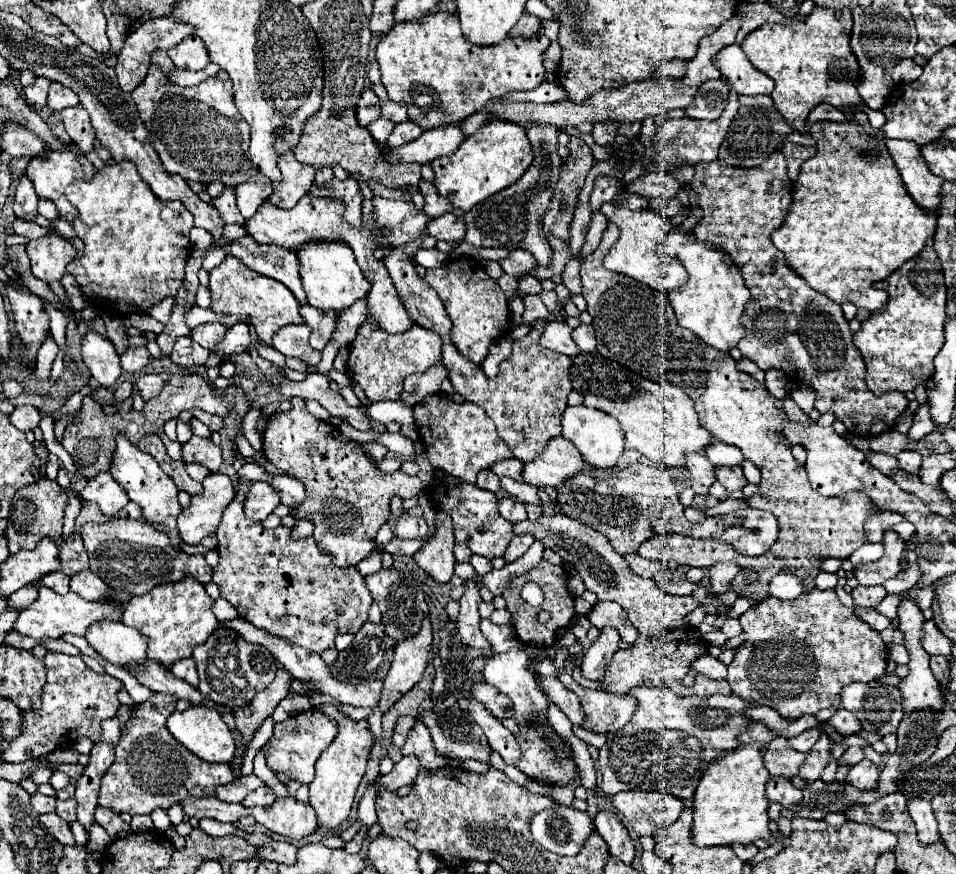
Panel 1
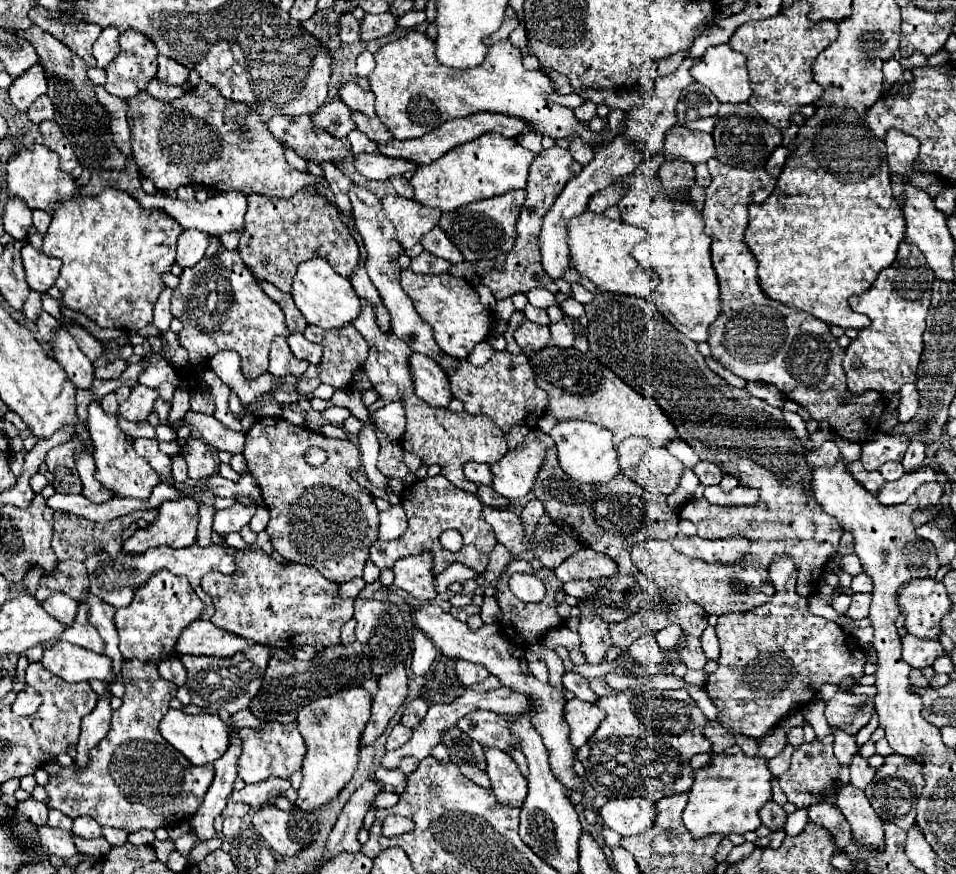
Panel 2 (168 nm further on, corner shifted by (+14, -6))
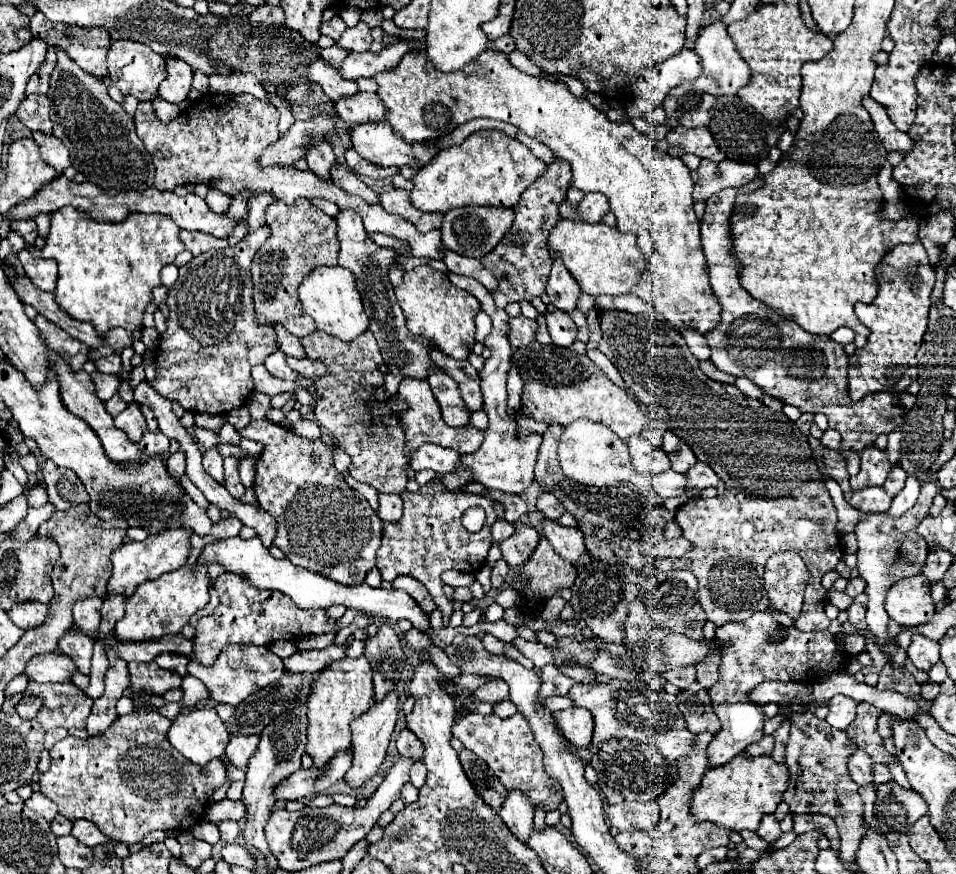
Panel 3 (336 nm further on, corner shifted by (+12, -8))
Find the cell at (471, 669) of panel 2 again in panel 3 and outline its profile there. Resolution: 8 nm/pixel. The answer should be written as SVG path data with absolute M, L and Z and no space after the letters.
M486 676L484 678L486 682L474 690L474 698L476 700L486 700L490 704L502 700L502 698L508 698L508 688L506 688L506 682L502 678L494 678L494 676Z

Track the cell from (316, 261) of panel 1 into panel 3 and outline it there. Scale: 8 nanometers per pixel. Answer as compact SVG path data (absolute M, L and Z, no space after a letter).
M340 266L314 268L298 286L298 294L304 306L304 312L314 318L318 330L324 330L344 342L350 342L368 328L368 316L364 312L362 298L356 288L354 274L346 268L340 268Z

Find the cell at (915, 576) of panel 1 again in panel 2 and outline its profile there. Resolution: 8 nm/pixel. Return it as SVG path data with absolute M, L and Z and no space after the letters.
M858 574L852 578L852 586L854 592L870 592L872 590L872 578L868 578L868 574Z

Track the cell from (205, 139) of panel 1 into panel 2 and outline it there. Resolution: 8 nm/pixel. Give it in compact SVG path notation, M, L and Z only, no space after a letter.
M200 80L198 86L174 102L160 102L148 92L140 92L128 104L132 154L140 172L162 192L176 190L182 184L196 184L216 192L236 190L246 196L256 192L260 196L288 200L298 190L314 184L336 206L328 182L322 176L298 172L286 162L284 146L260 122L258 112L248 110L248 104L222 98L206 80Z

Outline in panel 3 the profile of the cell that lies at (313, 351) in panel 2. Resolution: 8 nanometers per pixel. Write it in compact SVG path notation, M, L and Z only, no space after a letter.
M290 356L288 364L290 364L292 370L296 370L298 374L302 374L304 378L316 380L322 374L326 374L326 364L322 360L314 360L314 358L308 358L308 356L304 356L304 358L292 358Z

